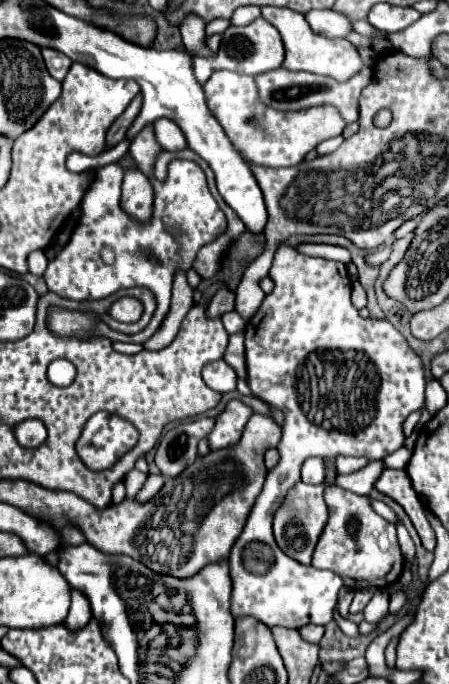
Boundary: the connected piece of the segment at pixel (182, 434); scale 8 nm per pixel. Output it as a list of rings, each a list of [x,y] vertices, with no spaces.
[[[200,418],[194,422],[182,422],[176,428],[170,428],[158,448],[156,448],[156,464],[164,476],[178,476],[192,460],[198,456],[200,438],[212,432],[216,418]]]

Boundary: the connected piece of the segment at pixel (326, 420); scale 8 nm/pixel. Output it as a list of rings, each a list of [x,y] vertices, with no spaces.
[[[280,246],[274,264],[270,268],[274,290],[264,298],[260,310],[246,324],[246,382],[252,396],[284,412],[282,440],[278,442],[280,462],[268,472],[266,484],[256,498],[250,518],[238,536],[230,552],[230,574],[232,574],[232,614],[252,616],[266,626],[302,628],[306,624],[328,624],[338,604],[338,590],[342,578],[328,570],[314,566],[302,566],[288,558],[274,542],[272,518],[276,508],[284,502],[284,496],[292,484],[298,482],[300,466],[310,456],[330,458],[336,456],[366,456],[368,460],[382,460],[396,452],[404,444],[402,422],[412,412],[421,411],[416,430],[420,432],[431,419],[424,398],[424,366],[416,352],[408,346],[404,336],[388,322],[376,318],[362,318],[350,302],[350,278],[344,264],[304,256],[294,246]]]

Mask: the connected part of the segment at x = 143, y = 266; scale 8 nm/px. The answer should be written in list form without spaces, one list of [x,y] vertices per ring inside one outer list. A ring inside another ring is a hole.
[[[148,124],[150,128],[142,128],[142,132],[130,142],[130,148],[128,148],[128,154],[132,156],[132,160],[136,162],[138,170],[144,172],[154,188],[154,204],[152,204],[152,216],[148,220],[148,224],[144,222],[138,222],[136,218],[128,216],[122,208],[120,208],[120,186],[122,186],[122,168],[118,162],[114,164],[108,164],[104,168],[98,168],[96,170],[96,180],[92,182],[92,186],[88,188],[86,196],[82,198],[80,202],[80,208],[82,208],[82,216],[78,220],[78,226],[74,228],[70,240],[66,246],[60,248],[60,252],[56,254],[54,260],[48,262],[48,268],[44,272],[44,280],[48,280],[48,290],[62,296],[62,298],[68,298],[68,300],[78,300],[78,302],[84,302],[84,300],[100,300],[100,298],[106,298],[114,292],[118,292],[120,288],[130,288],[130,286],[146,286],[154,292],[156,296],[156,302],[158,302],[158,308],[150,320],[150,324],[130,336],[130,334],[122,334],[122,332],[112,332],[112,340],[118,340],[118,342],[136,342],[136,344],[144,344],[154,332],[156,328],[160,328],[166,312],[168,312],[168,306],[170,306],[170,292],[172,292],[172,280],[174,280],[174,274],[178,270],[184,270],[188,272],[196,260],[196,252],[204,246],[204,244],[210,244],[216,236],[220,236],[220,232],[224,232],[226,228],[226,216],[224,212],[220,210],[220,206],[216,204],[214,196],[210,194],[208,190],[208,184],[206,184],[206,176],[204,172],[200,170],[200,166],[192,166],[192,164],[182,164],[182,162],[172,162],[172,166],[168,168],[168,180],[166,182],[160,182],[152,176],[152,166],[156,162],[156,156],[162,152],[162,146],[154,140],[154,128],[152,124]],[[108,244],[116,250],[116,262],[114,264],[104,264],[102,258],[100,258],[100,250],[102,246]]]

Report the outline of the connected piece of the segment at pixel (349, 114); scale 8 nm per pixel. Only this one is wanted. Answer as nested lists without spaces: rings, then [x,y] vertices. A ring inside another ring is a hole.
[[[278,68],[278,70],[256,76],[258,94],[266,106],[276,108],[276,110],[304,110],[312,106],[330,104],[340,110],[346,124],[358,120],[358,98],[360,98],[362,88],[368,86],[368,80],[372,80],[372,70],[362,70],[346,82],[338,82],[328,76],[318,76],[318,74],[308,74],[308,72],[290,72],[286,68]]]

